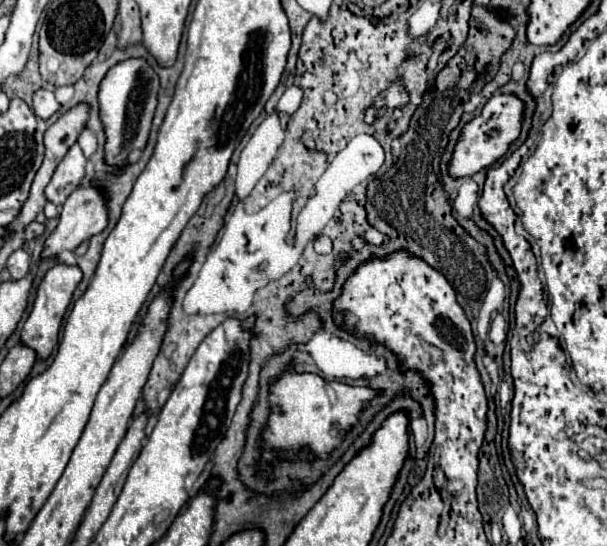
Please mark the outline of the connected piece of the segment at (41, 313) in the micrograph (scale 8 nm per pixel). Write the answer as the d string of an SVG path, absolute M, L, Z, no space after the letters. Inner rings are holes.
M57 263L55 267L51 267L47 271L47 275L43 277L39 289L37 289L37 297L35 297L35 303L33 303L33 309L21 329L21 343L31 347L39 359L47 359L53 351L53 347L57 345L57 337L59 337L59 327L61 327L61 321L63 321L63 315L71 303L71 297L73 297L73 291L77 287L77 283L81 281L83 273L77 265L63 265L63 263Z

